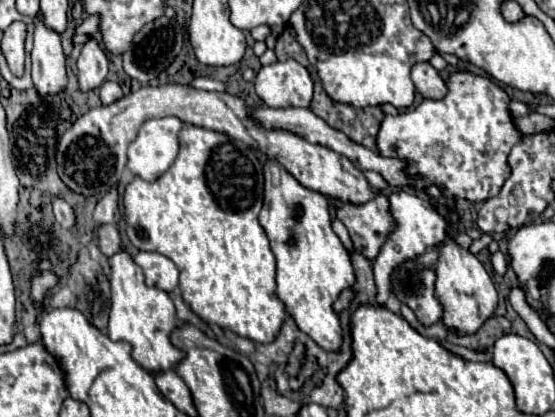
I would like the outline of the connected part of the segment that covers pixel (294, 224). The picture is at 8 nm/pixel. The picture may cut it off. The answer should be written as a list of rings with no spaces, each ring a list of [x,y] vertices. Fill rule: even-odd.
[[[267,161],[263,169],[265,203],[259,213],[259,223],[265,229],[277,259],[277,297],[303,333],[307,333],[321,349],[339,353],[343,329],[333,303],[345,287],[355,283],[355,269],[347,249],[331,229],[327,197],[303,187],[277,161]]]

